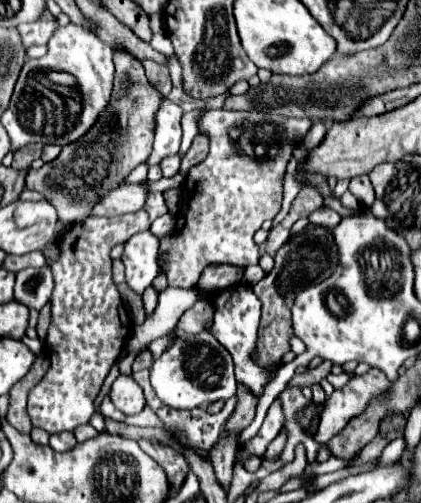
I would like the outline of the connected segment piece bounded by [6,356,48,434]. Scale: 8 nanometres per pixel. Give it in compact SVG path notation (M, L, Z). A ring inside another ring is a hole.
M38 356L36 362L32 364L32 370L20 380L16 382L16 386L12 386L12 390L8 392L10 396L10 408L8 408L8 414L6 414L6 420L20 432L28 434L32 424L30 424L30 418L26 414L26 396L30 392L30 388L40 382L42 374L48 370L48 356Z

